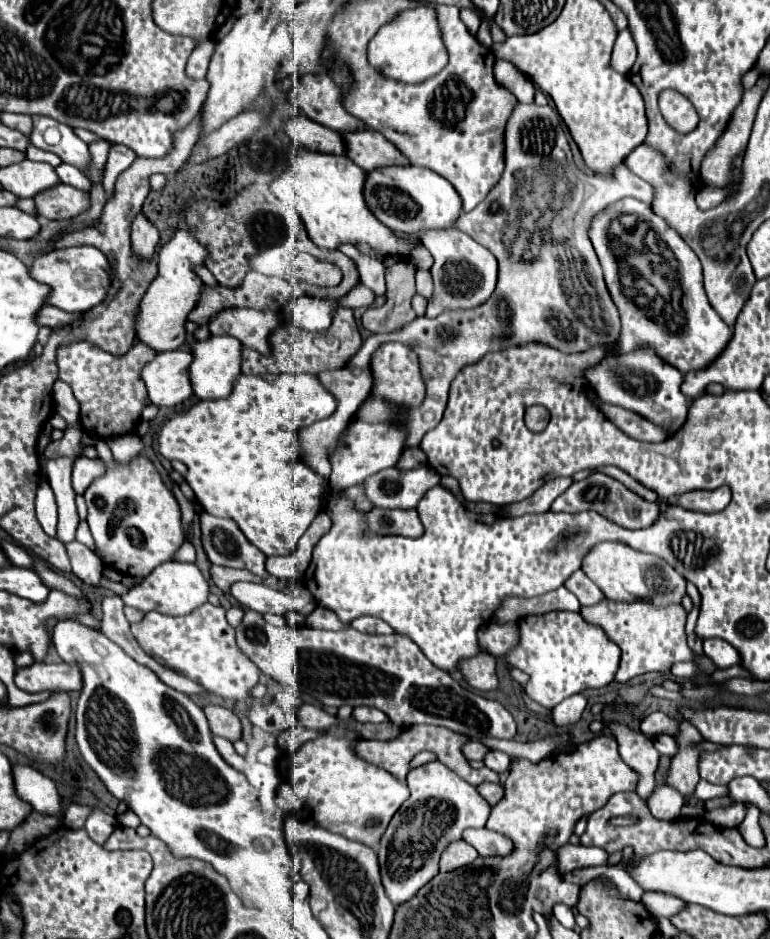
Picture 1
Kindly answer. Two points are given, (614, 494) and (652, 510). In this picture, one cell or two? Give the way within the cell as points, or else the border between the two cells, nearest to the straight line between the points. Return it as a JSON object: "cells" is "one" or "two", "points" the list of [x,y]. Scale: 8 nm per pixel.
{"cells":"one","points":[[633,504]]}

